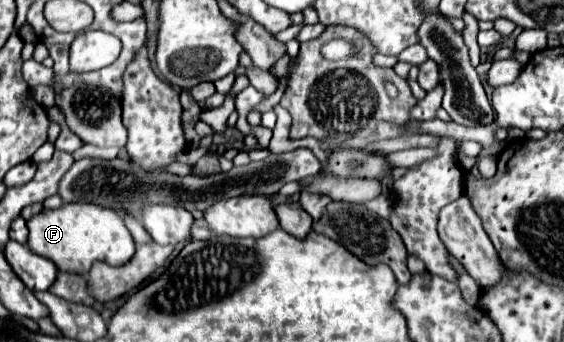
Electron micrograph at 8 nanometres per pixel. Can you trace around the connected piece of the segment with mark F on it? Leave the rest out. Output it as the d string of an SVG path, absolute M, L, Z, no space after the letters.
M71 202L57 210L43 210L27 222L29 228L29 248L53 260L59 270L87 274L91 264L101 260L111 266L123 266L135 254L135 242L127 230L119 212L103 208L99 204Z

